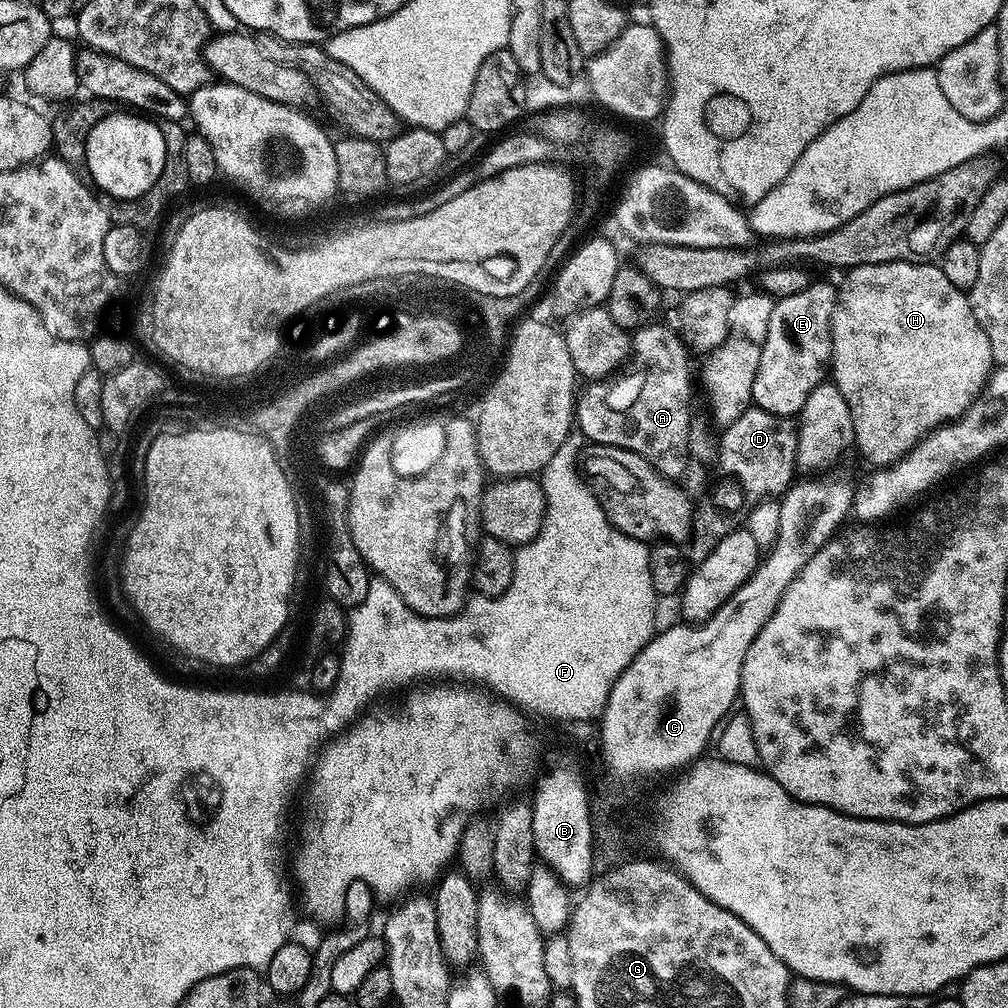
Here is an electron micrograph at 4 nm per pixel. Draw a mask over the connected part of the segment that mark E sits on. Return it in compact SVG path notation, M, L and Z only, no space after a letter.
M810 282L806 290L775 301L768 333L760 344L758 374L752 387L752 404L770 414L789 418L802 410L818 385L825 383L832 363L832 311L837 285Z

